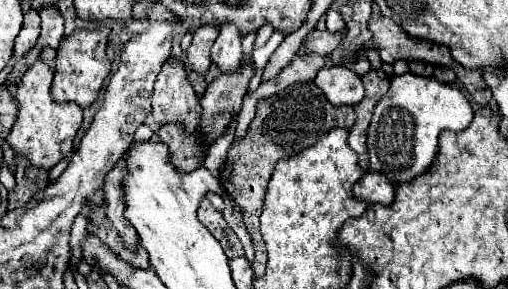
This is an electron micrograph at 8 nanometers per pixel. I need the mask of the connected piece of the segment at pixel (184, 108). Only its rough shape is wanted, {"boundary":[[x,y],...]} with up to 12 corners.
{"boundary":[[183,61],[163,63],[153,93],[161,125],[199,125],[201,105]]}

